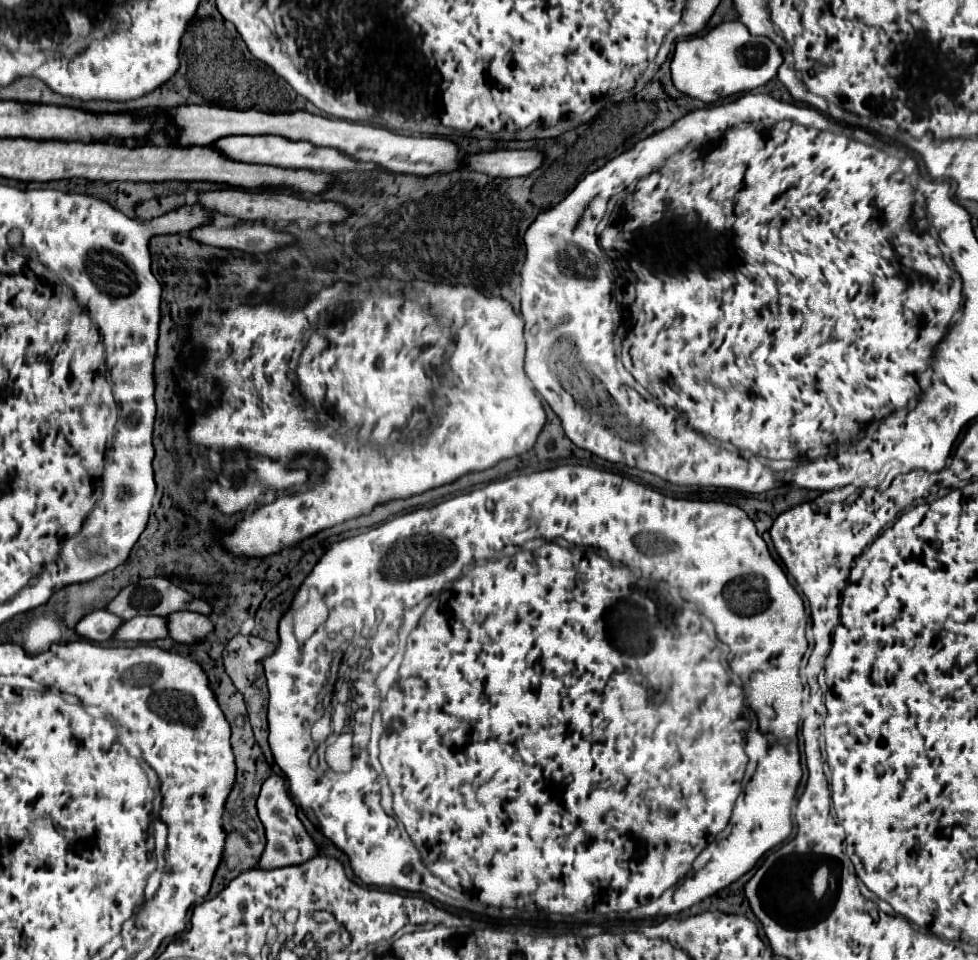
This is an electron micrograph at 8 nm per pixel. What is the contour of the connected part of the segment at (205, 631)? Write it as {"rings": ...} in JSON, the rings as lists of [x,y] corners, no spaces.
{"rings":[[[172,613],[168,617],[170,637],[176,643],[194,645],[204,641],[210,633],[214,633],[214,623],[210,617],[202,613]]]}

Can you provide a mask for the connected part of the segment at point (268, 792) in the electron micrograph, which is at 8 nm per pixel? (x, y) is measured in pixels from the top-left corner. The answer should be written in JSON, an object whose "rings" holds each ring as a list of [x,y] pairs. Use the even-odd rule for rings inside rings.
{"rings":[[[272,773],[262,785],[262,791],[260,791],[260,797],[258,797],[258,815],[260,815],[260,821],[266,829],[266,839],[268,839],[266,851],[260,859],[260,867],[270,867],[272,869],[272,865],[274,867],[298,865],[298,863],[308,861],[319,853],[320,849],[318,849],[310,835],[306,833],[302,821],[296,815],[296,805],[290,799],[290,795],[286,793],[284,779],[276,773]]]}

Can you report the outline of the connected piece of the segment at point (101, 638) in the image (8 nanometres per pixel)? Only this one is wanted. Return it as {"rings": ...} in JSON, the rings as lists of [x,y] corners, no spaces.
{"rings":[[[102,609],[102,611],[92,611],[90,615],[86,615],[78,625],[76,625],[76,631],[90,639],[90,641],[98,641],[98,643],[104,643],[104,641],[110,641],[114,639],[116,631],[120,629],[120,625],[124,623],[122,617]]]}

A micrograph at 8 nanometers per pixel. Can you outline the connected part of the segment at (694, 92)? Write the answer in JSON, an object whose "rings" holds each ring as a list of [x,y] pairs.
{"rings":[[[724,21],[706,35],[696,35],[676,43],[670,63],[674,87],[702,103],[716,103],[736,93],[748,93],[776,77],[782,65],[778,47],[766,37],[754,37],[740,21]]]}

